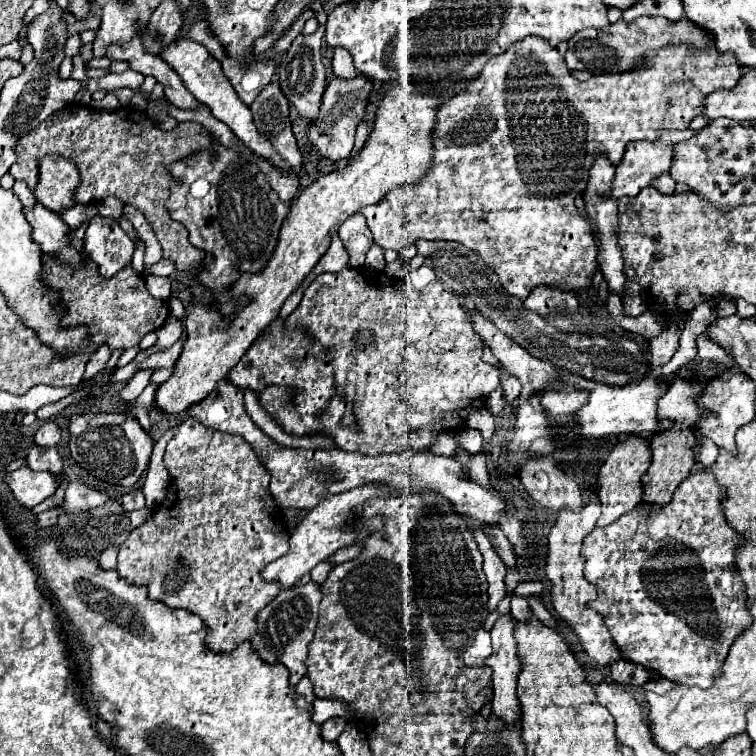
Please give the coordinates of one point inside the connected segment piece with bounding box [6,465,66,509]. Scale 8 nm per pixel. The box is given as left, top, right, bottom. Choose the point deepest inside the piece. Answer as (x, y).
(30, 488)

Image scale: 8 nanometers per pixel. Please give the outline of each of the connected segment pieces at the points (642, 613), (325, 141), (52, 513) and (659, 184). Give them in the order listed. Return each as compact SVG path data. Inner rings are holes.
M694 471L694 473L690 473L688 479L684 479L680 483L680 487L674 491L672 501L666 507L660 507L660 509L656 507L656 511L654 511L654 507L650 507L650 505L638 505L634 511L622 515L612 525L608 525L608 527L596 527L584 539L584 545L582 545L582 555L586 559L586 563L584 563L584 575L586 575L586 579L590 583L596 585L596 591L598 591L598 599L592 601L590 607L596 609L602 615L604 625L608 627L608 631L612 633L612 637L616 639L616 645L618 645L622 657L628 659L628 661L632 661L632 663L644 665L646 669L650 669L650 671L666 677L668 681L682 683L682 685L698 685L702 689L708 689L714 683L714 679L720 677L720 669L722 669L722 663L724 663L724 659L728 655L730 645L752 623L752 617L750 617L748 607L746 607L744 583L742 583L742 577L740 577L740 573L738 573L738 569L734 565L734 553L738 549L740 537L738 537L738 533L732 527L728 527L728 523L724 519L722 499L724 499L724 493L718 487L714 475L708 473L708 471ZM696 575L700 575L700 581L708 589L710 597L696 597Z
M356 77L350 81L344 79L332 79L324 91L322 105L318 111L318 117L308 125L308 139L318 149L318 153L330 161L346 161L354 149L354 133L358 121L366 113L368 97L372 91L372 83L364 77Z
M48 509L48 511L40 513L40 515L36 515L36 527L38 527L38 529L52 527L52 525L56 523L58 515L60 515L60 511L58 511L58 509Z
M666 171L664 175L658 175L654 181L652 181L652 185L658 189L658 191L662 191L664 195L672 195L674 193L674 187L676 187L676 181L670 177L670 173Z

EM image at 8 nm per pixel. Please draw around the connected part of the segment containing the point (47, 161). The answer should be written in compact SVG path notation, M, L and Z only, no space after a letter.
M48 155L38 159L38 183L36 183L36 199L44 207L56 211L58 215L76 205L74 191L80 185L78 167L58 155Z

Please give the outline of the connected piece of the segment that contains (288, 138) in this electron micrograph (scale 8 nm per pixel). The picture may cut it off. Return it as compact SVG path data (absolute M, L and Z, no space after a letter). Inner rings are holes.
M278 83L266 85L250 105L250 111L254 115L254 125L260 135L268 137L274 149L294 169L302 169L302 153L298 151L288 117L288 99L280 91Z

